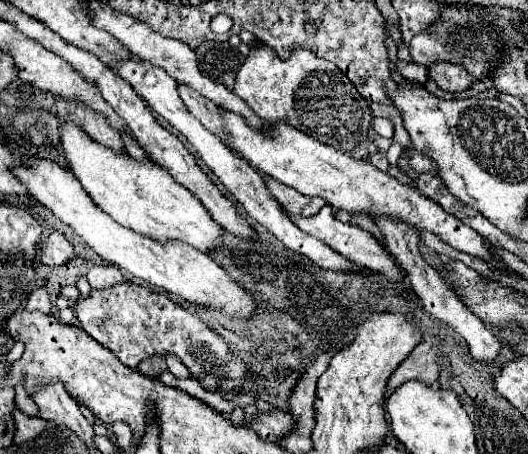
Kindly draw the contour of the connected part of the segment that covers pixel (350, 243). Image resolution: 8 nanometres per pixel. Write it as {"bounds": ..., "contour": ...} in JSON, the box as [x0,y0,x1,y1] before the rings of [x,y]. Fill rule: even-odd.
{"bounds":[288,205,402,277],"contour":[[[324,205],[324,207],[322,207],[316,215],[312,215],[312,217],[292,215],[292,213],[288,213],[288,217],[290,217],[290,221],[292,221],[294,225],[298,225],[302,231],[306,231],[308,235],[320,239],[322,243],[326,243],[326,245],[328,245],[330,249],[334,249],[336,253],[342,253],[342,257],[346,257],[348,261],[354,261],[356,265],[362,265],[362,267],[366,265],[368,269],[380,271],[380,273],[384,273],[386,277],[402,277],[396,259],[394,259],[368,231],[364,231],[364,229],[360,229],[360,227],[354,227],[354,225],[350,225],[350,223],[338,221],[338,219],[332,215],[330,205]]]}

